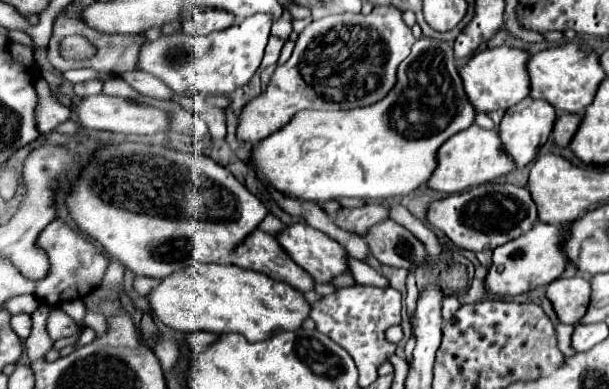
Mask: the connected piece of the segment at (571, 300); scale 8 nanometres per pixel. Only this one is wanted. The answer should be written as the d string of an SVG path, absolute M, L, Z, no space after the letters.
M561 277L545 287L545 295L551 301L561 323L577 325L581 315L585 315L587 311L591 287L589 281L585 281L583 277L573 277L573 279Z

